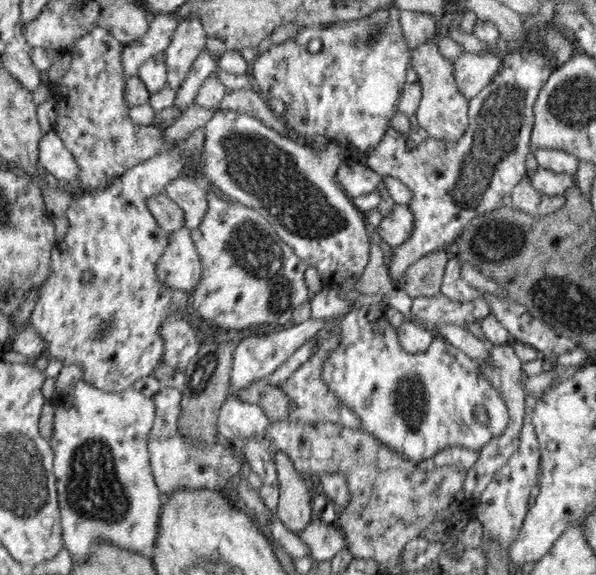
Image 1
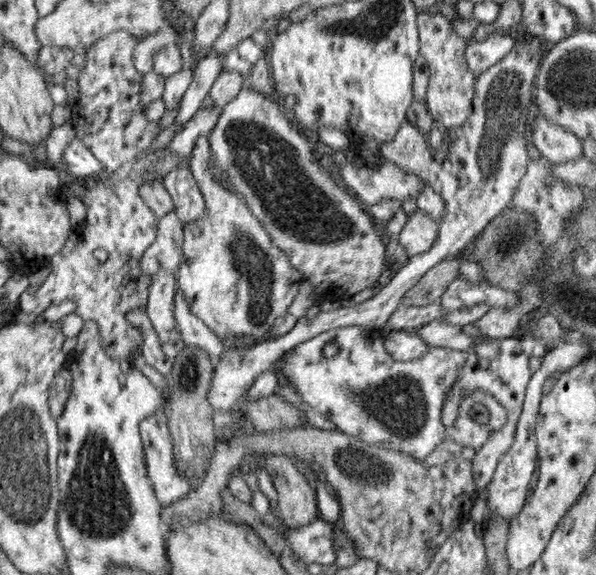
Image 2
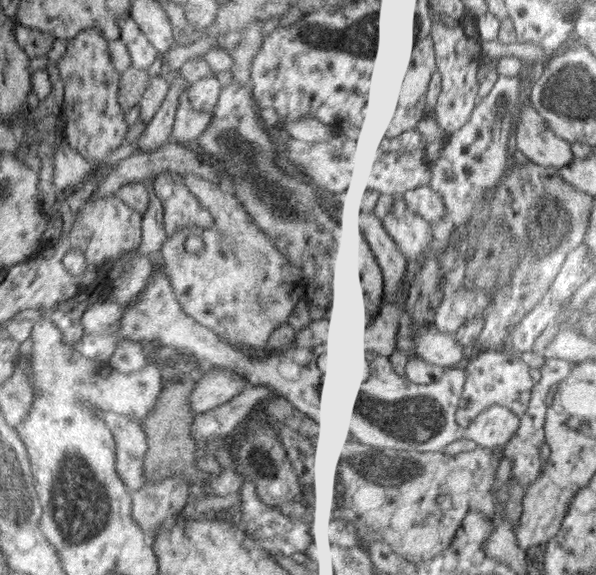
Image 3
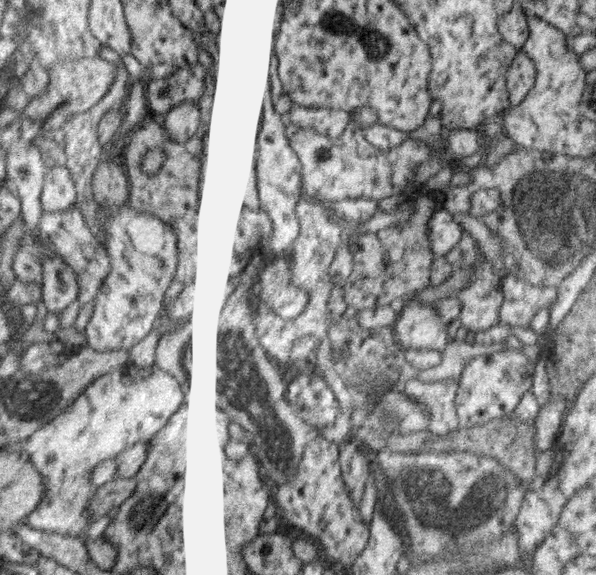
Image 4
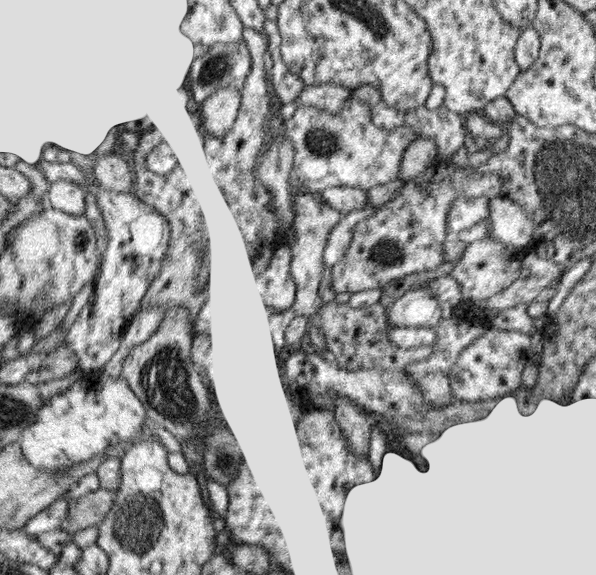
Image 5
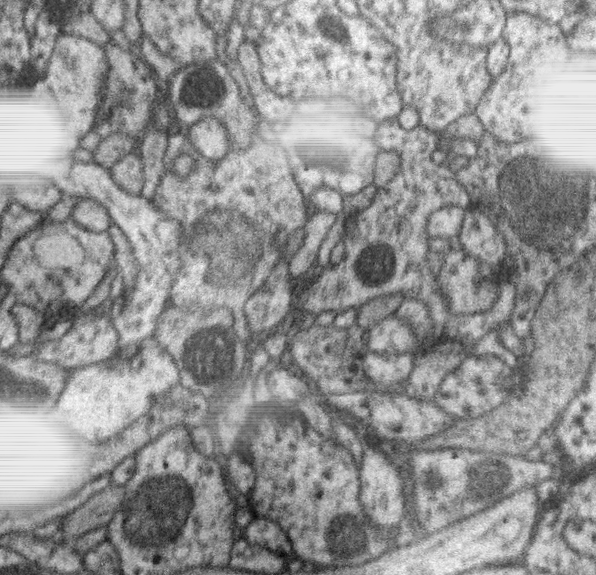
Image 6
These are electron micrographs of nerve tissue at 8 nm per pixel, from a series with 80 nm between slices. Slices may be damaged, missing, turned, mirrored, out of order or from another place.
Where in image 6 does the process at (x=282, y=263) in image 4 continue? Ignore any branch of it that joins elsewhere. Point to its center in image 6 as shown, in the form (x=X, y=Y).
(x=386, y=247)

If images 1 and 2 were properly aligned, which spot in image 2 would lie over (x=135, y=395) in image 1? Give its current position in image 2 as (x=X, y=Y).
(x=135, y=376)

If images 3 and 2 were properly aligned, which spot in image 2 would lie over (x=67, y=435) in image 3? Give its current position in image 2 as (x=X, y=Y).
(x=99, y=431)

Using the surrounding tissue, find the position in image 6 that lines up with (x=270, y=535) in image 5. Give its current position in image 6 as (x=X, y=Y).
(x=291, y=517)

